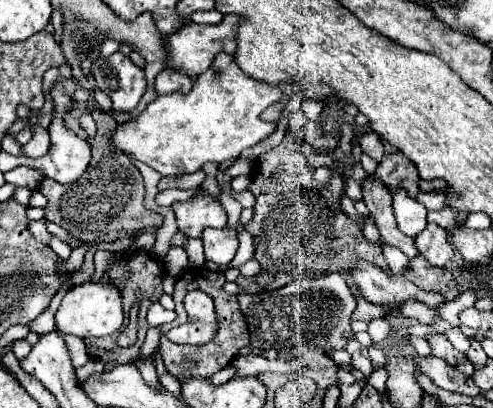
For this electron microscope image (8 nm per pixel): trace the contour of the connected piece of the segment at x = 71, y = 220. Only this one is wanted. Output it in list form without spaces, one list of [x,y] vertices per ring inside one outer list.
[[[92,109],[90,113],[98,125],[98,135],[90,143],[92,161],[84,171],[84,175],[76,183],[68,185],[60,185],[58,181],[52,179],[44,179],[38,185],[38,191],[48,199],[48,205],[44,207],[46,219],[60,225],[74,237],[78,237],[82,243],[88,241],[112,243],[116,239],[126,237],[128,233],[132,235],[138,229],[150,229],[150,227],[158,229],[164,223],[164,217],[160,213],[152,213],[142,207],[144,183],[140,171],[124,153],[114,153],[114,149],[110,149],[110,141],[106,141],[116,121],[108,113],[102,113],[100,109]]]

